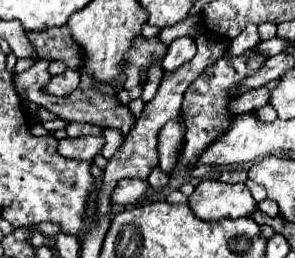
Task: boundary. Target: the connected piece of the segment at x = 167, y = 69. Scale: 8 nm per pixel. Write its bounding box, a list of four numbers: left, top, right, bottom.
[162,37,196,73]

